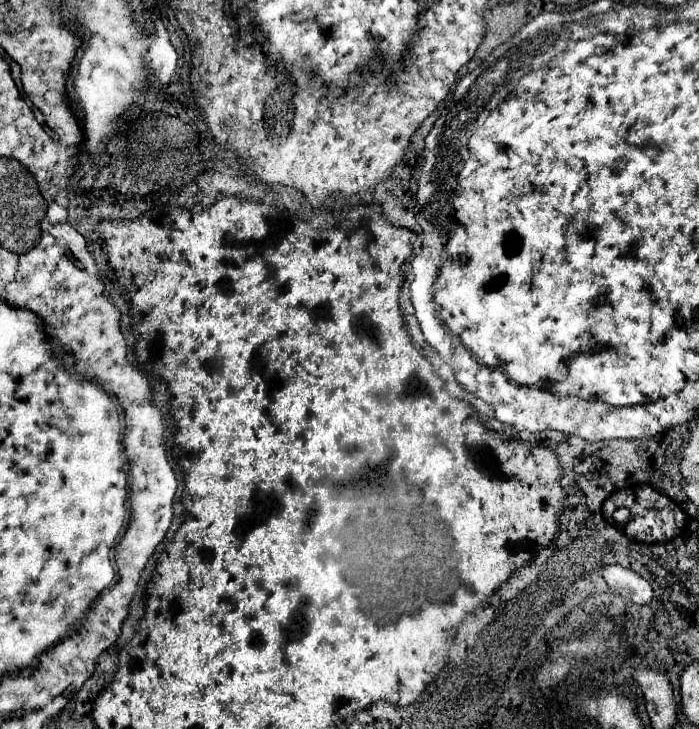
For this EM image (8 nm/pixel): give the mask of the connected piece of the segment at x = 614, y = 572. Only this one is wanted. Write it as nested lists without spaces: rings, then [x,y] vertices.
[[[612,564],[602,570],[602,576],[610,590],[628,596],[636,604],[648,604],[652,600],[652,586],[642,576],[628,568]]]

